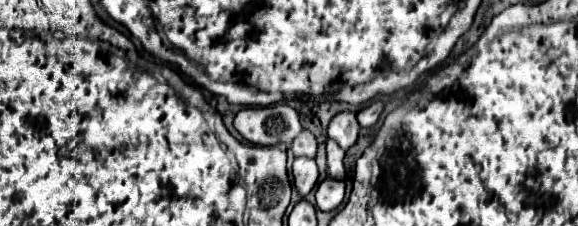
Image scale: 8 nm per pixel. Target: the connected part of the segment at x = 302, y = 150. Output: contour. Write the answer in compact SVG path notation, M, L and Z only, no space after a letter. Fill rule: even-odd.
M302 130L298 134L298 138L294 138L294 142L292 142L292 152L296 158L300 158L300 156L314 158L316 156L316 138L308 130Z

